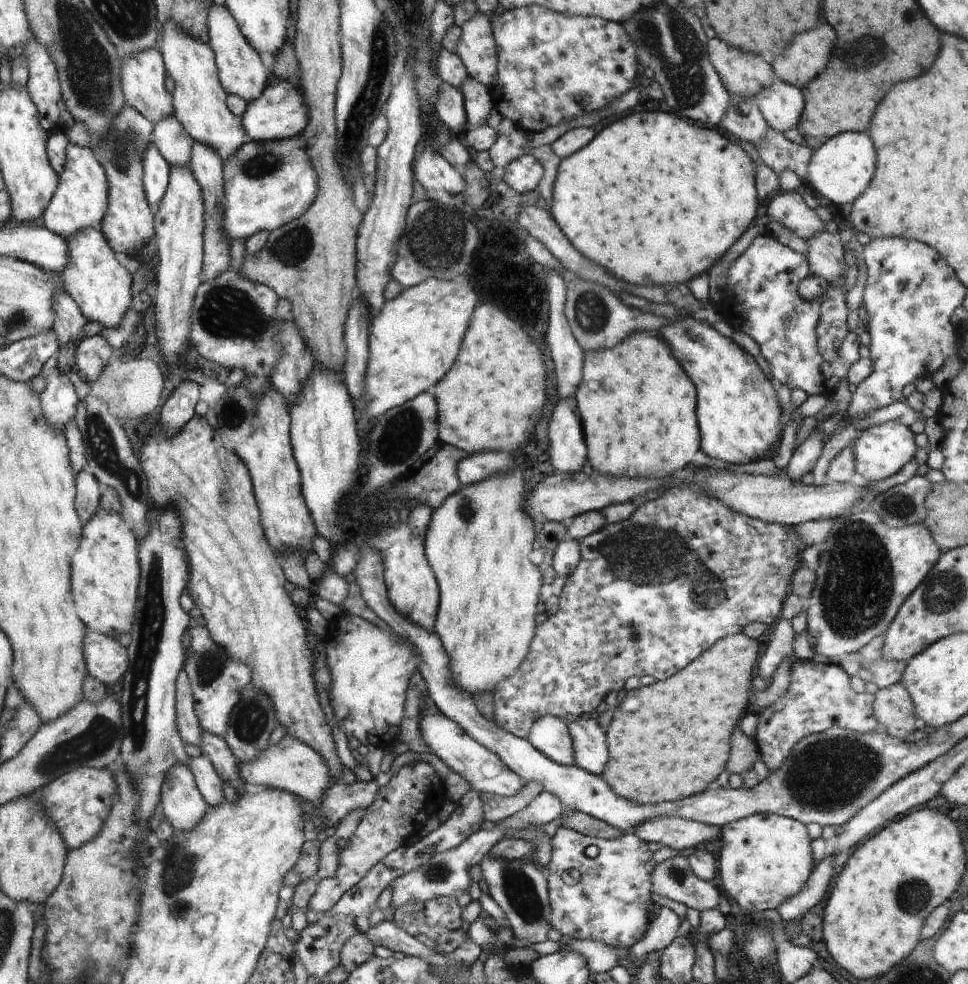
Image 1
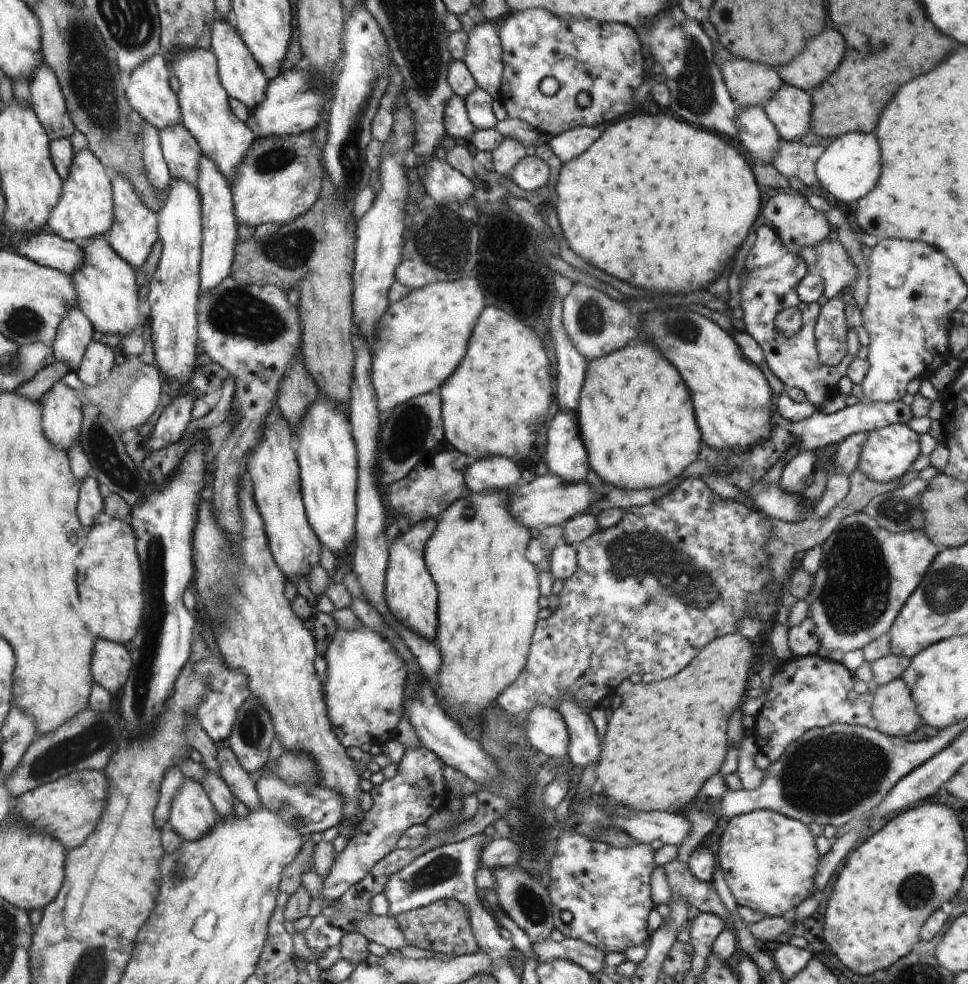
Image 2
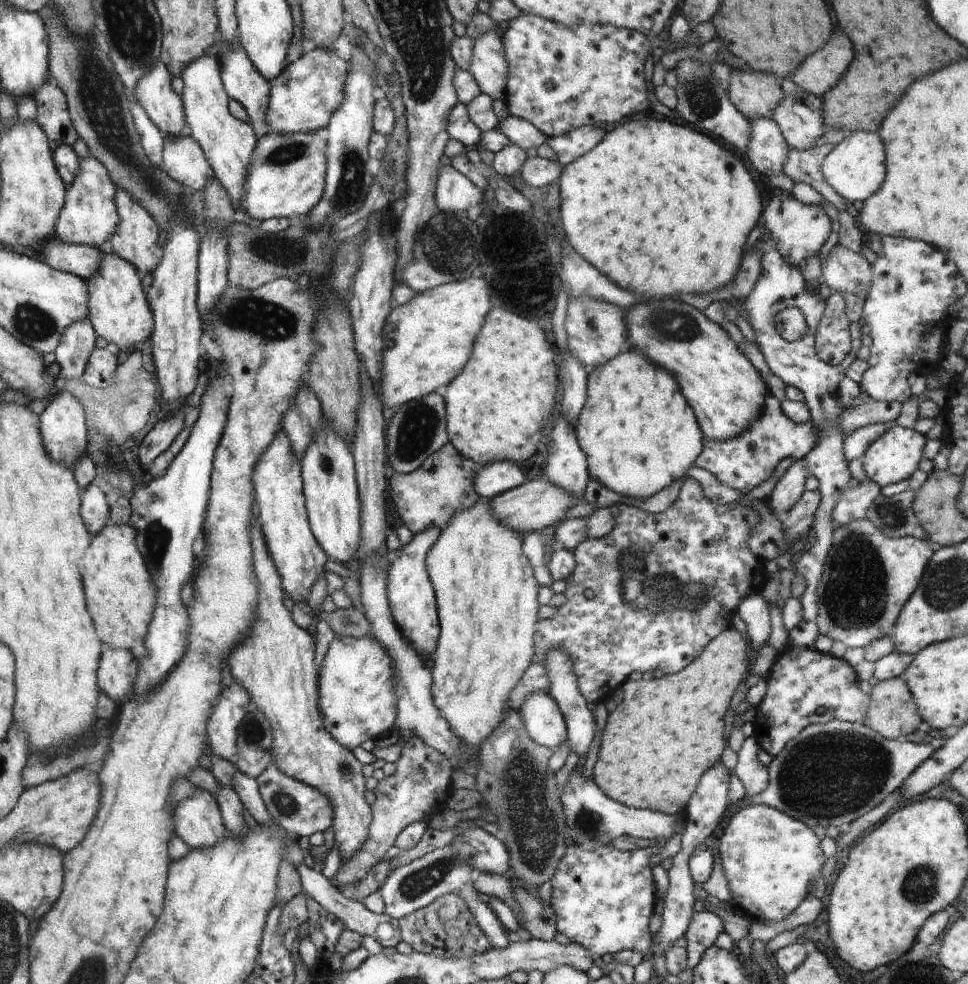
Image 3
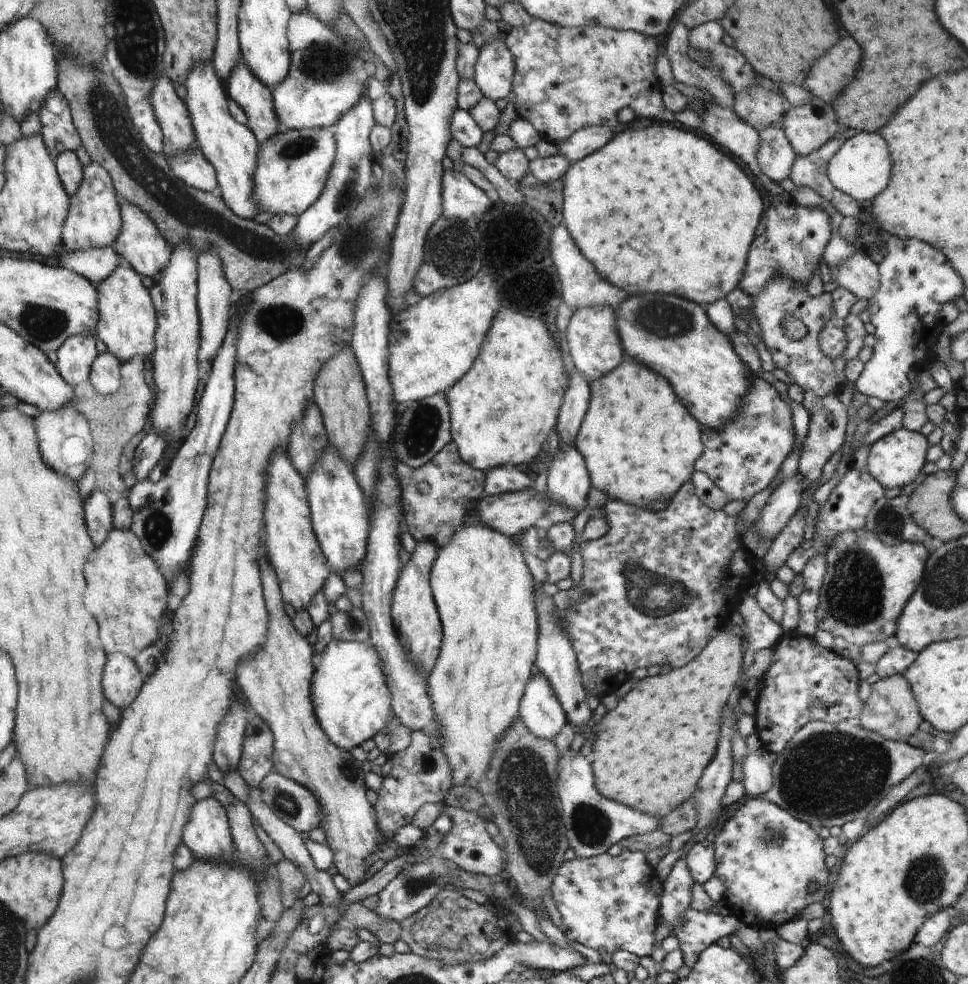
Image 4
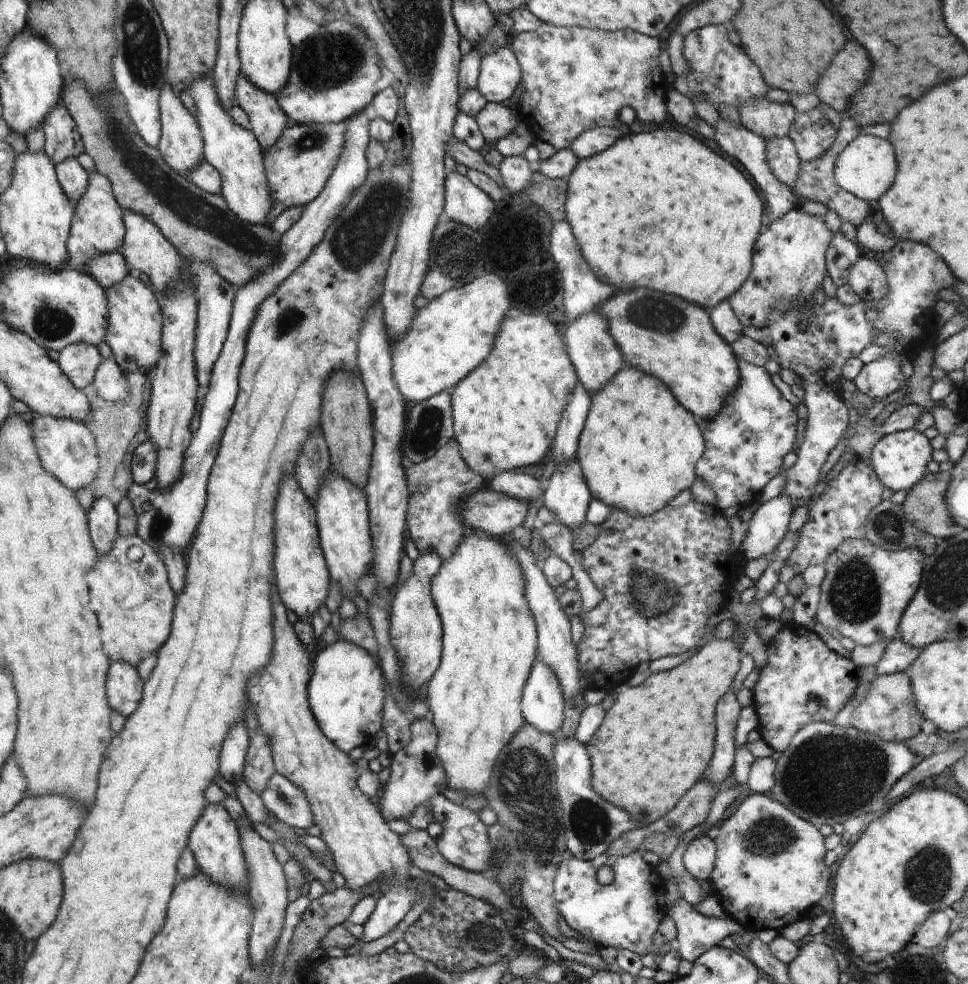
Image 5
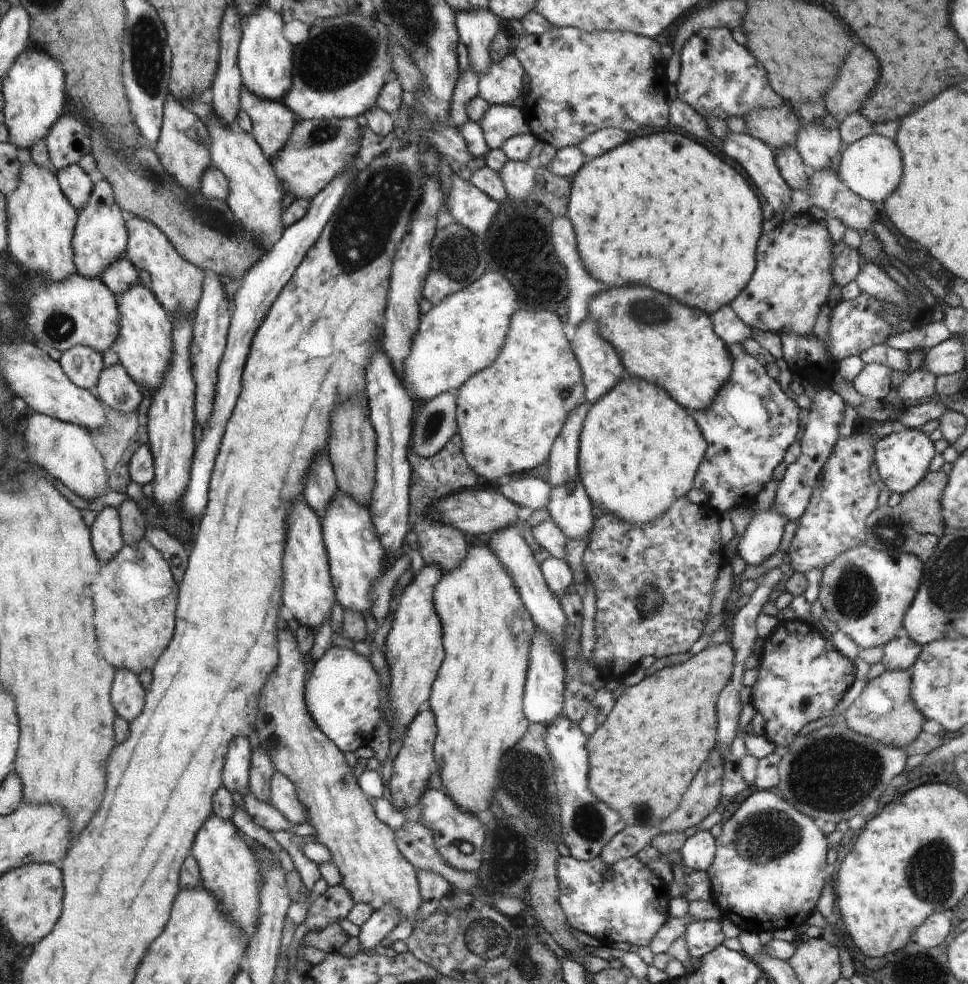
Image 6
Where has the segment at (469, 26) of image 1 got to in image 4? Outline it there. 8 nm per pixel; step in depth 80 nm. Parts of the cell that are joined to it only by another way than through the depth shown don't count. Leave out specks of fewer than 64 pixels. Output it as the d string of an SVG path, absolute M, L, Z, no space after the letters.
M504 38L492 41L479 50L473 80L484 97L496 102L512 91L515 73L513 56Z

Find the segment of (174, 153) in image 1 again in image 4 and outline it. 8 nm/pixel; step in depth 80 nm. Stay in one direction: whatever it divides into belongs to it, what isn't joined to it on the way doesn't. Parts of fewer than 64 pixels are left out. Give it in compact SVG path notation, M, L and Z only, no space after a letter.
M195 146L180 156L166 158L176 176L192 188L218 193L216 171L199 148Z

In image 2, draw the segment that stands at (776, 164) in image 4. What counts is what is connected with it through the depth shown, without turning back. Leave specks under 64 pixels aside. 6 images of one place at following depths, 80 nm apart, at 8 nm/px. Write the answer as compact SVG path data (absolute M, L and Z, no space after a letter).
M737 107L738 141L760 164L773 164L781 150L781 136L762 107Z

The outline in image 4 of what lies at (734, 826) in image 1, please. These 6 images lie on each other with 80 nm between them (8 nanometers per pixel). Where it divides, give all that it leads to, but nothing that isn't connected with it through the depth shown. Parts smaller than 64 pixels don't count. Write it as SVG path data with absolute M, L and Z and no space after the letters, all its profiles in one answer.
M754 797L734 812L724 827L717 832L714 874L724 883L722 900L731 914L761 931L771 931L800 917L801 910L809 904L821 903L826 896L830 876L824 863L823 840L807 822L792 816L787 810L762 797Z

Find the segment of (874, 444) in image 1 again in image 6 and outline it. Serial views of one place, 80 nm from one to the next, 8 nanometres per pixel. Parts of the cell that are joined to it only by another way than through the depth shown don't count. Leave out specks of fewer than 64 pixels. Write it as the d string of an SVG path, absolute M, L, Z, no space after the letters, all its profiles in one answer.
M900 428L888 436L882 437L875 444L875 464L880 478L890 492L907 493L915 487L921 478L929 471L930 460L936 451L928 434L919 429Z

